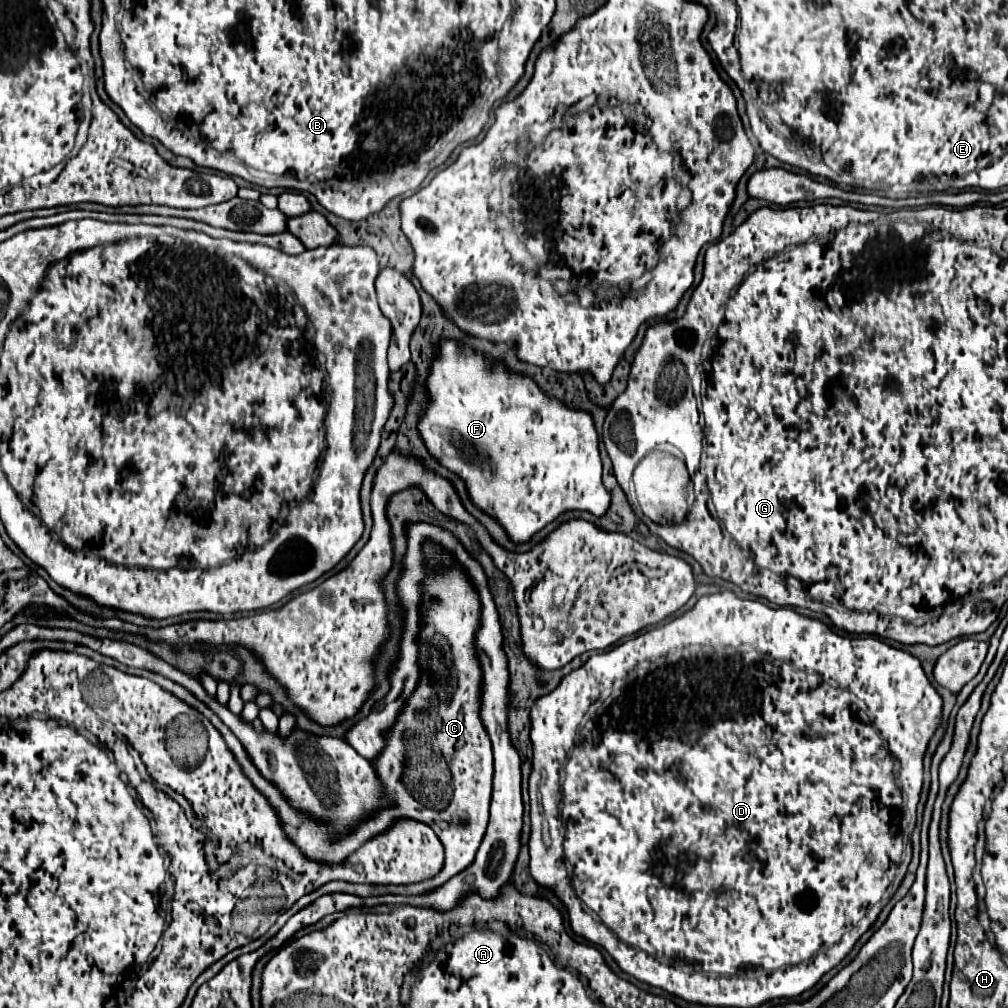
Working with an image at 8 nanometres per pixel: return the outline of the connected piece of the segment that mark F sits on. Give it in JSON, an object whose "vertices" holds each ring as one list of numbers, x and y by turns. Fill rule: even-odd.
{"vertices":[[452,340,442,342,440,356,430,370,430,376,426,380,426,388,430,390,432,402,418,424,418,430,420,430,420,436,424,438,426,448,430,450,430,454,434,458,438,458,438,462,442,466,450,468,454,474,458,474,462,480,466,480,466,486,468,486,468,492,470,492,470,498,474,500,474,504,480,506,484,512,496,516,514,542,528,542,534,532,542,530,546,524,550,524,558,514,562,514,566,510,588,510,594,516,602,516,608,510,610,494,606,492,606,488,602,484,602,462,600,462,600,454,598,454,598,434,594,430,594,422,592,422,590,414,570,410,562,402,558,402,556,398,544,396,530,378,508,374,502,364,498,364,498,370,492,370,492,366,484,358,480,358,472,352,462,354,462,350]]}

